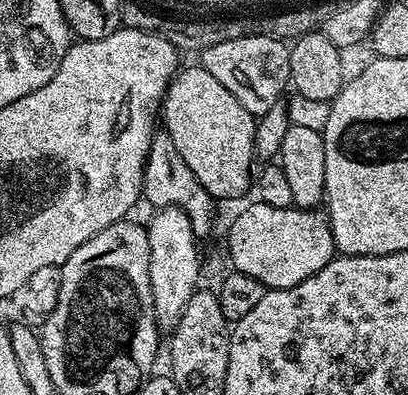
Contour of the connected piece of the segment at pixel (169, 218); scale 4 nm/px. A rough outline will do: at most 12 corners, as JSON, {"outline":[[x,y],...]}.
{"outline":[[161,207],[147,220],[156,324],[178,325],[198,289],[190,217]]}

